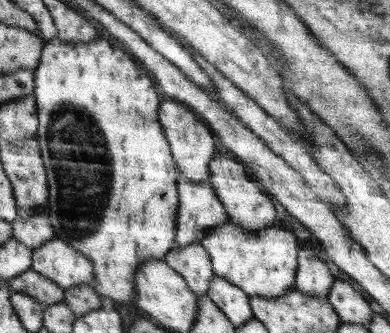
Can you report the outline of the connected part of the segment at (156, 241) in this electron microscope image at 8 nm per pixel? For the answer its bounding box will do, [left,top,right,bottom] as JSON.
[33,37,177,305]

